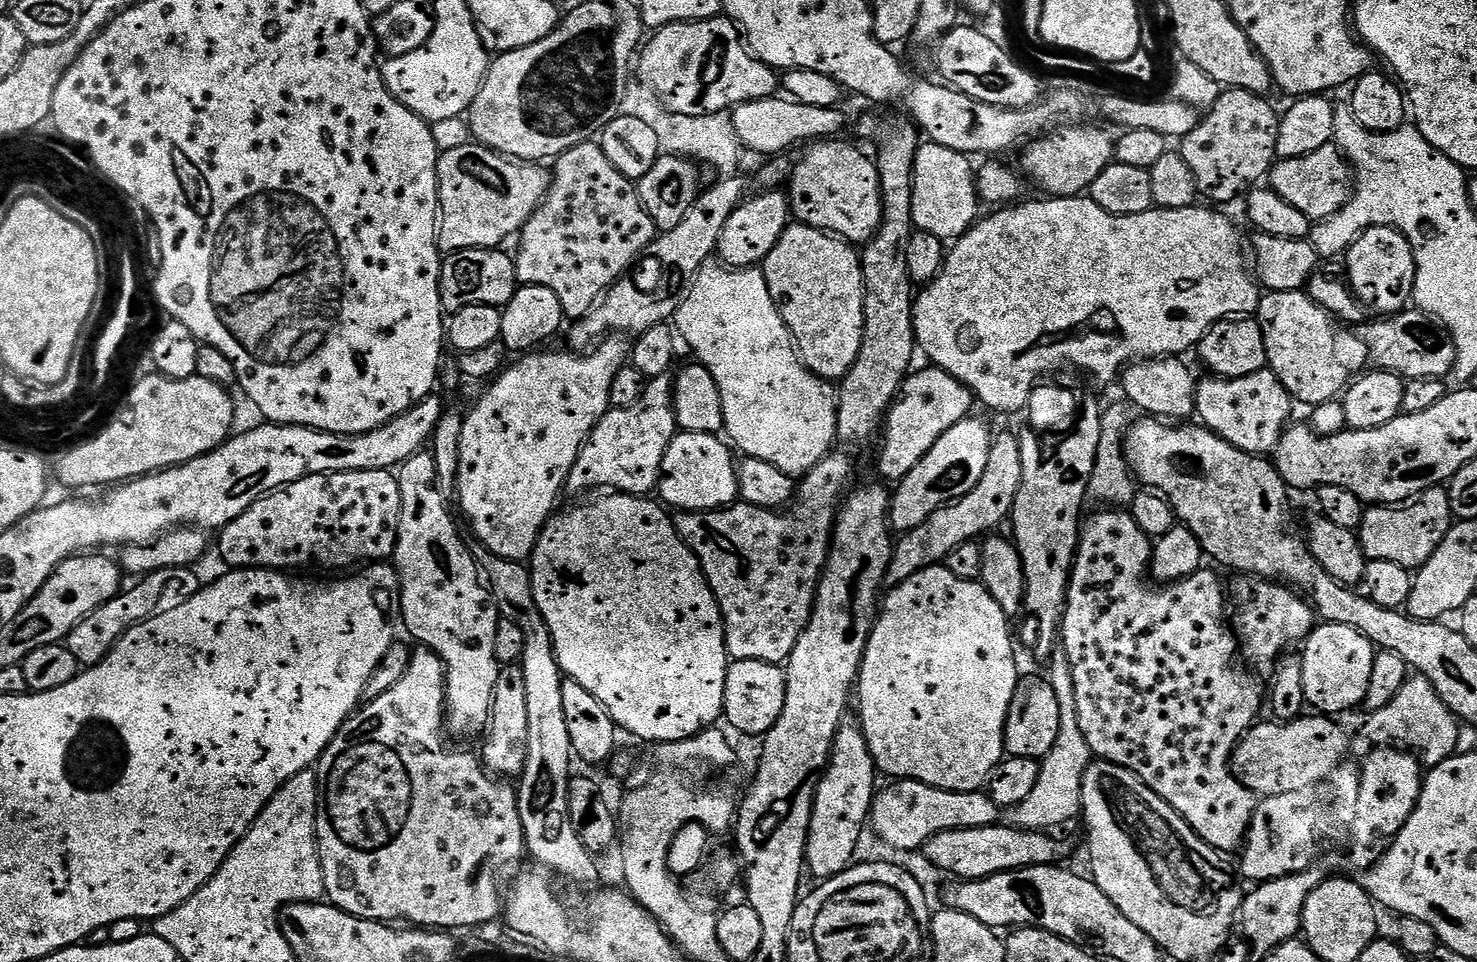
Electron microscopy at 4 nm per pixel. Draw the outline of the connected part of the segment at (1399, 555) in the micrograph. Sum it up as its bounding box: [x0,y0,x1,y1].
[1358,486,1454,570]

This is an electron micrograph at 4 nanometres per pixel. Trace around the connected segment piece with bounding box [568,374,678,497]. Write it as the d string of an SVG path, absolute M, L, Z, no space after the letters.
M668 374L651 377L634 406L609 407L582 446L568 475L568 484L576 488L604 487L626 496L647 497L651 493L648 491L659 485L662 458L678 431L676 415L672 412L673 383L673 377Z

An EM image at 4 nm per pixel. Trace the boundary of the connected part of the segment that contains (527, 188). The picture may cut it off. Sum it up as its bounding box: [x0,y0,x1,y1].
[436,142,550,253]

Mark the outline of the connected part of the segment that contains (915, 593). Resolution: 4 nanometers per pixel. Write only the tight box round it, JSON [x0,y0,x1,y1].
[858,566,1018,792]

